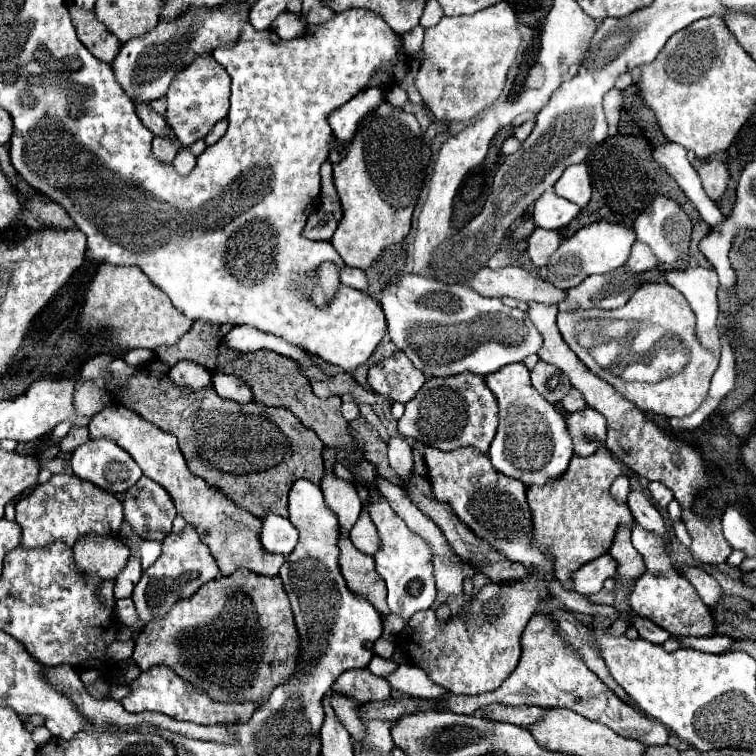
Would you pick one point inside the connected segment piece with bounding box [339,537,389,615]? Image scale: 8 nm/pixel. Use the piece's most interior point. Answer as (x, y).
(358, 568)

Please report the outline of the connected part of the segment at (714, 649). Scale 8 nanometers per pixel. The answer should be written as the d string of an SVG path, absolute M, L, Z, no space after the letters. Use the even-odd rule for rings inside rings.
M713 635L713 637L683 637L681 641L683 641L685 647L699 649L699 651L705 651L705 653L723 653L733 643L731 637L723 637L723 635Z

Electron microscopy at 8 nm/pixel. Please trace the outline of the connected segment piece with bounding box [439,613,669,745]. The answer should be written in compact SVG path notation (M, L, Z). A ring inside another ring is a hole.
M535 613L531 621L527 623L523 637L521 637L521 659L515 671L503 681L503 685L495 691L487 691L483 695L451 695L439 699L439 705L443 705L443 711L451 713L471 715L489 703L507 703L511 707L515 705L539 705L543 709L547 707L567 707L589 721L597 721L619 733L627 739L643 741L643 745L665 745L667 743L667 727L659 725L659 721L651 721L651 717L645 717L643 713L637 713L633 707L623 703L613 691L607 689L599 677L587 669L583 659L563 637L559 637L555 625L551 625L551 617L547 613Z

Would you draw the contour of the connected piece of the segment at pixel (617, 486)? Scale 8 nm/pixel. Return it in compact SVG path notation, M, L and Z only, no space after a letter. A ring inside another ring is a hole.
M625 475L617 477L611 485L611 495L615 497L615 501L619 503L625 503L627 501L627 495L629 495L629 479Z

